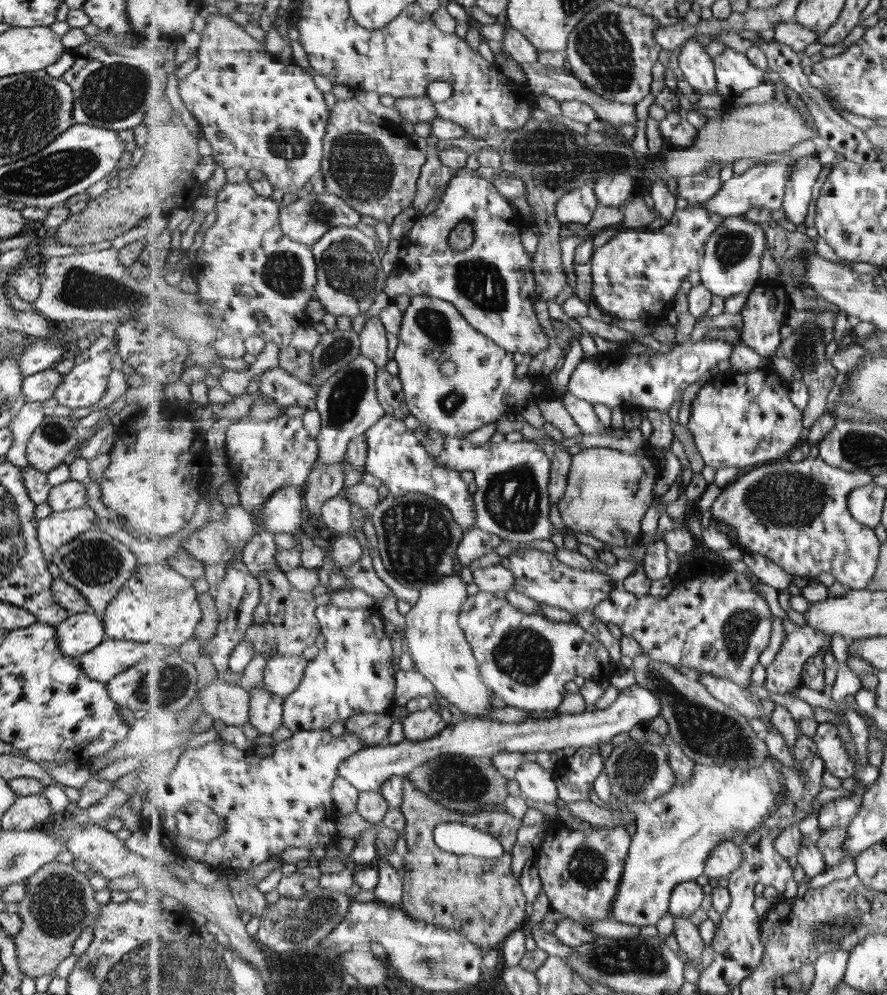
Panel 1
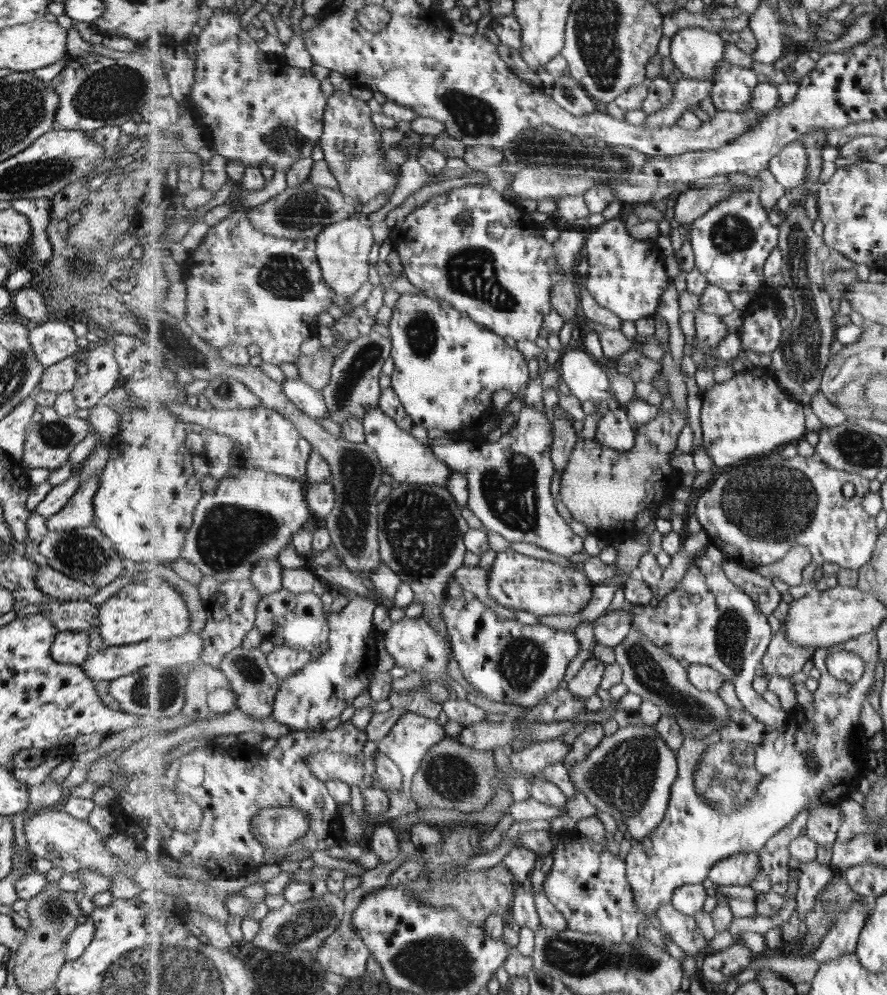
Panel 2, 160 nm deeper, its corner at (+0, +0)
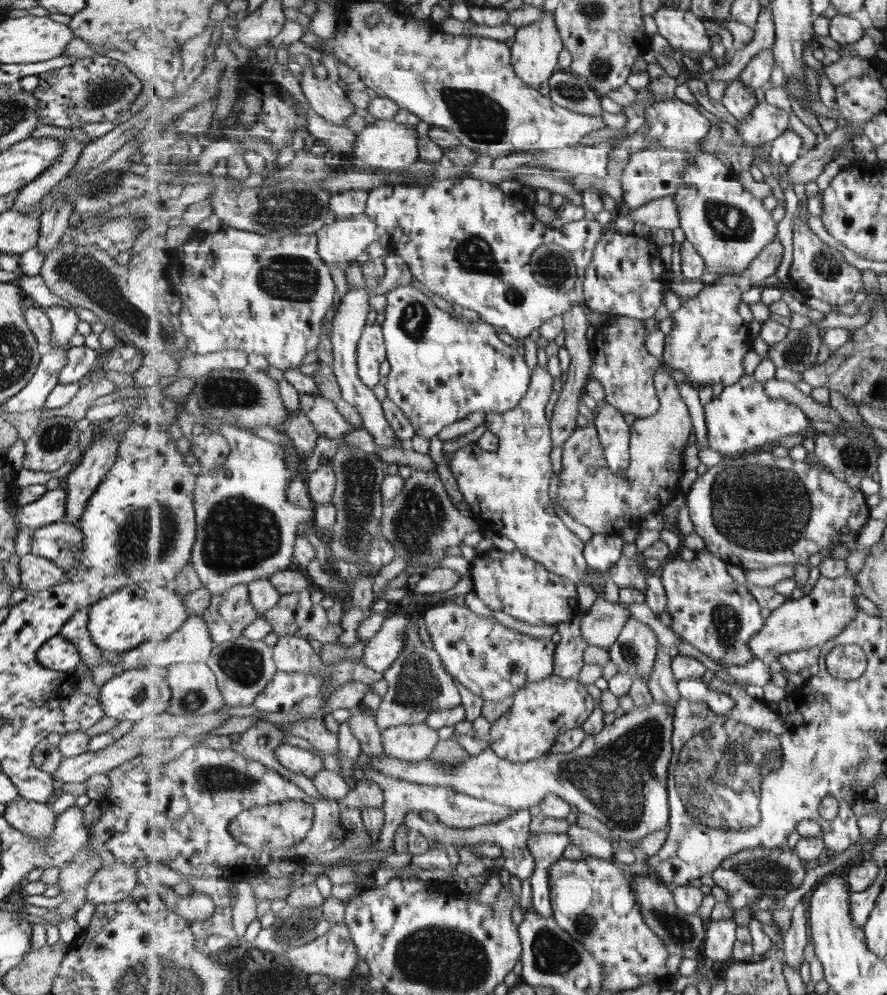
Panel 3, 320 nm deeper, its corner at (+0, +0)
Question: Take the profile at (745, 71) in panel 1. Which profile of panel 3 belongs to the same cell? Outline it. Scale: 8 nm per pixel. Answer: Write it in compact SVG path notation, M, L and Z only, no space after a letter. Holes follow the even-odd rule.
M739 79L727 82L721 102L738 120L747 120L758 105L754 89Z

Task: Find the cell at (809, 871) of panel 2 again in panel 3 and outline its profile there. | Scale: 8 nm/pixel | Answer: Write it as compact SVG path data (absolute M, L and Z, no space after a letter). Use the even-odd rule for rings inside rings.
M803 898L793 908L791 928L783 932L784 935L784 962L794 969L798 969L803 962L805 948L809 944L809 899Z

